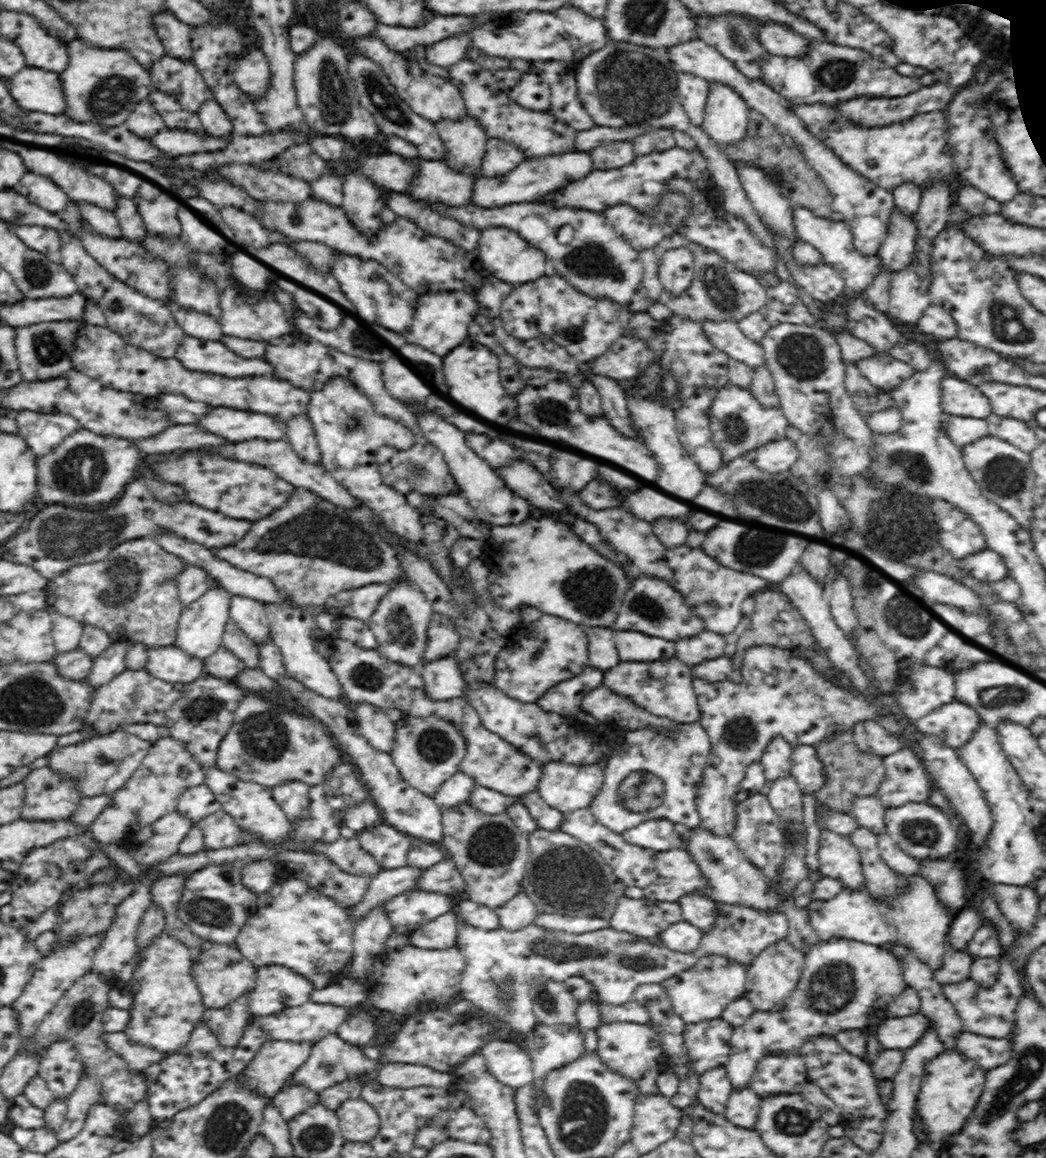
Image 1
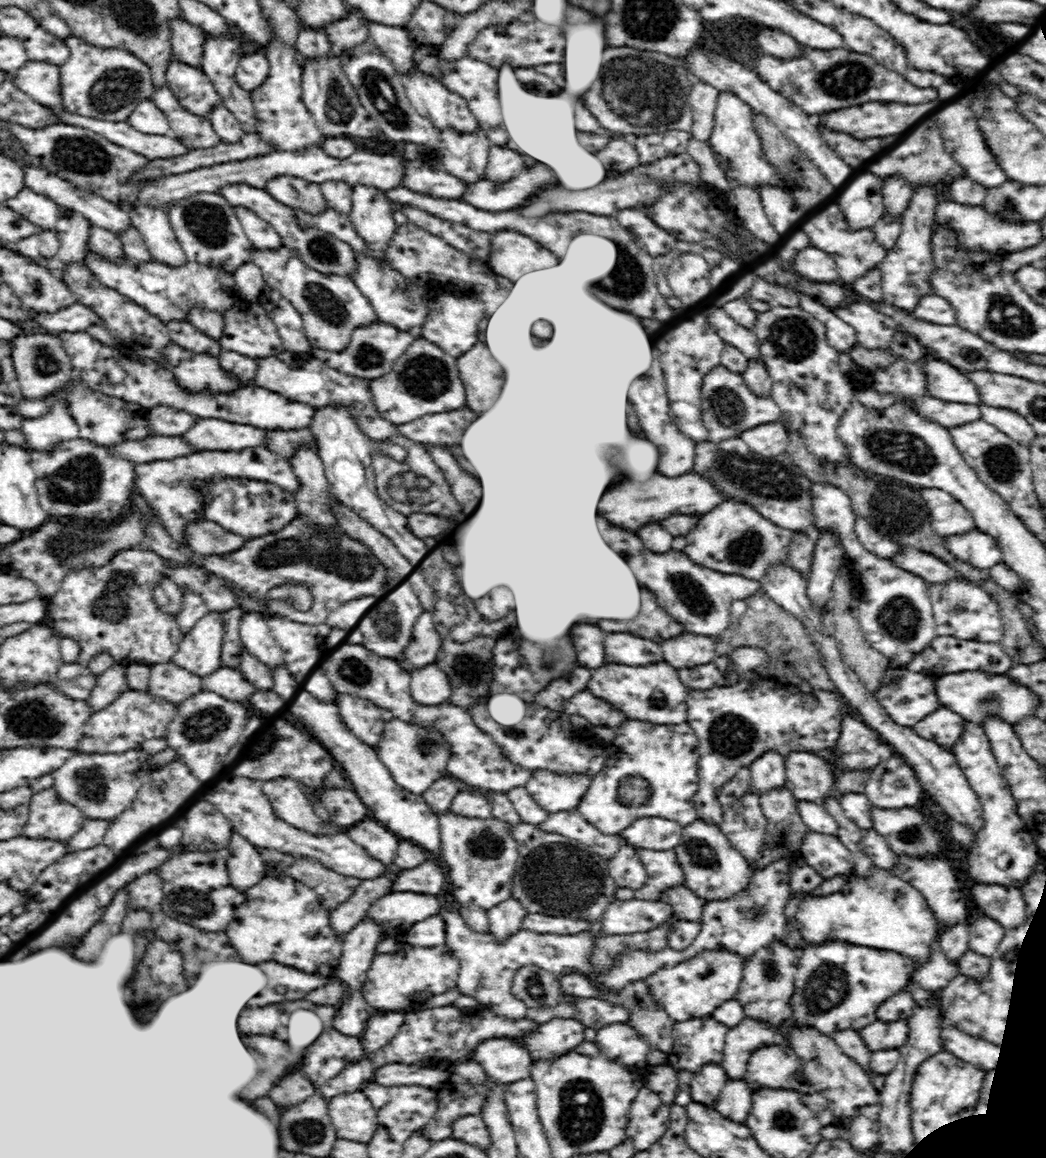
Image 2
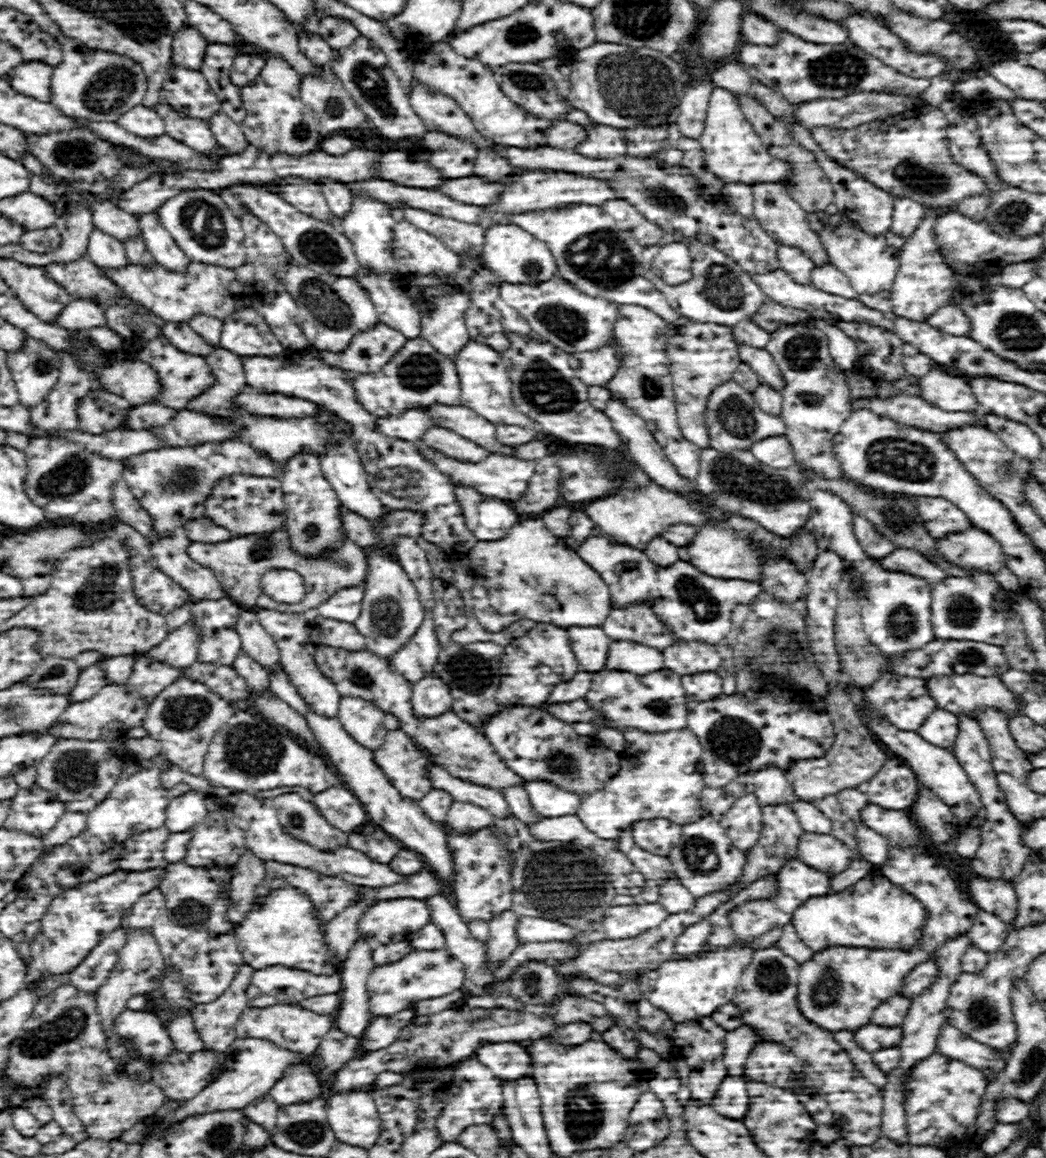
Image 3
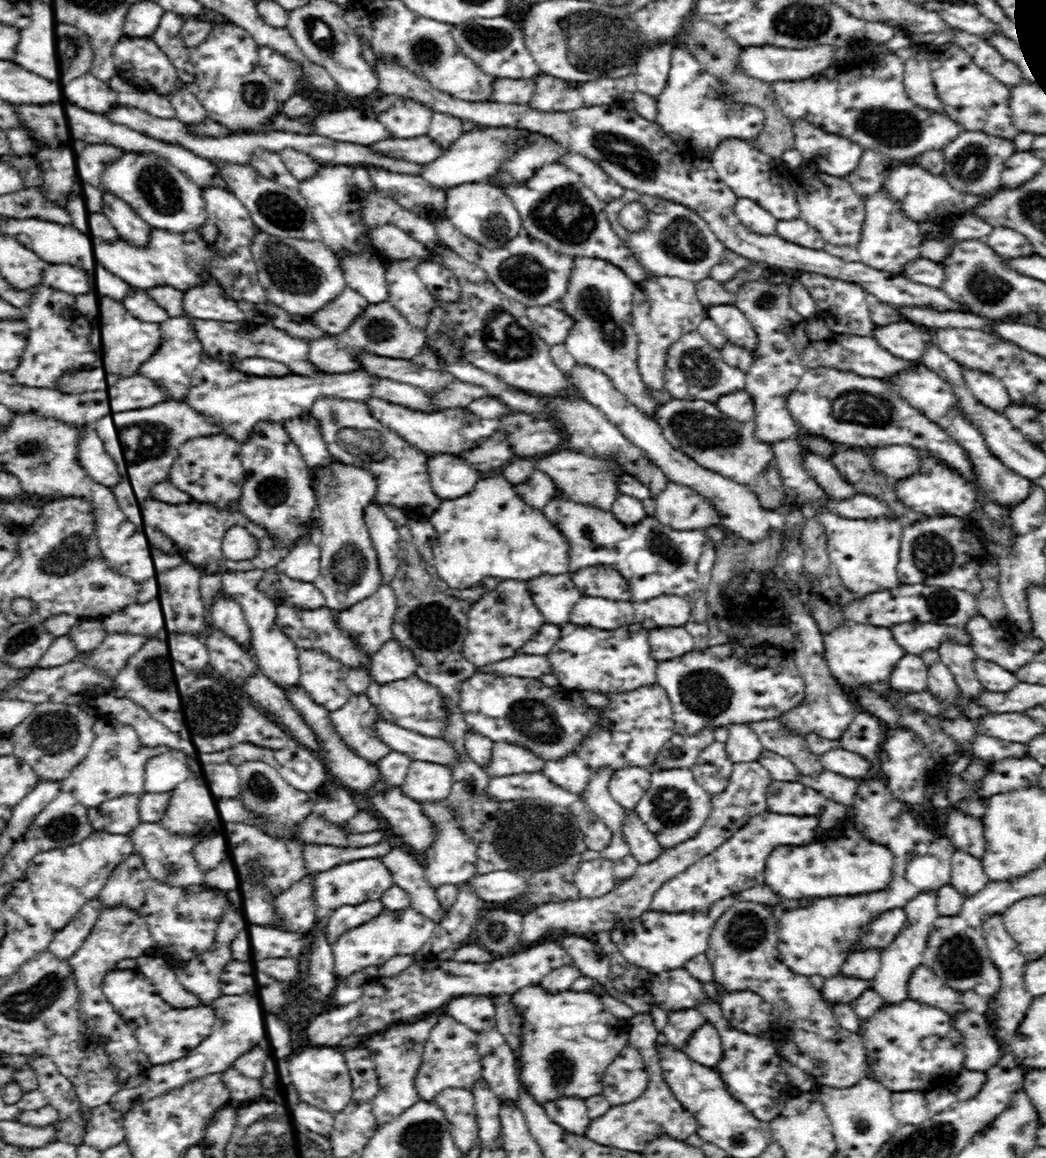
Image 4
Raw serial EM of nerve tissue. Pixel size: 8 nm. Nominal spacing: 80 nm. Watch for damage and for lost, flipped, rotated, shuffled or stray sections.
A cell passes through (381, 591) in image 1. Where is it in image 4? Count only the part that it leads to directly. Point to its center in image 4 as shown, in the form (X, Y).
(302, 563)

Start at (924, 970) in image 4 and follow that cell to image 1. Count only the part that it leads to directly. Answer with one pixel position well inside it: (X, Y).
(990, 1053)

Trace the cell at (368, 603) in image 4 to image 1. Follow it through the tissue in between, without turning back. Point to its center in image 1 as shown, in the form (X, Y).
(442, 637)

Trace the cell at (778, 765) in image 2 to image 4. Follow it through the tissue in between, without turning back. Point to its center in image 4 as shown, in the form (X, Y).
(743, 745)

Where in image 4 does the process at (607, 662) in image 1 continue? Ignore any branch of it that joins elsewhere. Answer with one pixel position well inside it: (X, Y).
(556, 595)

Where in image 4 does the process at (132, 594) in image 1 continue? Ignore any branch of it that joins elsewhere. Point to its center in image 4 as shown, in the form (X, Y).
(59, 569)

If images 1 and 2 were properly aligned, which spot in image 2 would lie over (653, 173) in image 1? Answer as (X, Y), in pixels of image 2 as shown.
(664, 177)

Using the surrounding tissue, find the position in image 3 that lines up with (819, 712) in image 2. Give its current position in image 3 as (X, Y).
(822, 715)

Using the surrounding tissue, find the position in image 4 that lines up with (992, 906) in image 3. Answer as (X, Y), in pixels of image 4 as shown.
(969, 852)

